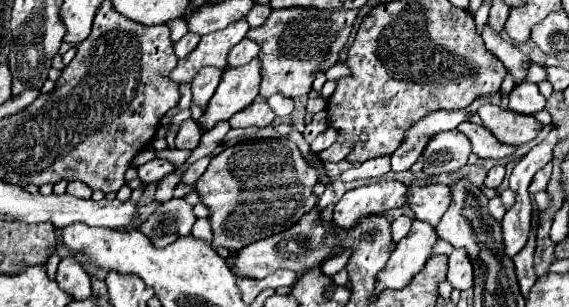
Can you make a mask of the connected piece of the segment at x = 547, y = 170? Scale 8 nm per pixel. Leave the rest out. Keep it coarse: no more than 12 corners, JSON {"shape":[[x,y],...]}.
{"shape":[[553,163],[535,173],[529,193],[535,195],[547,187]]}

